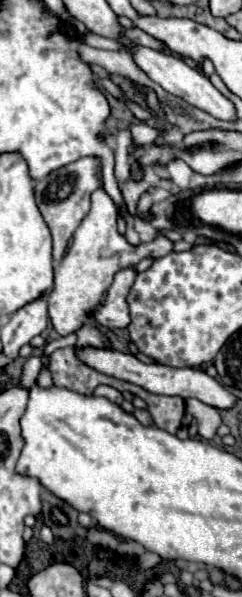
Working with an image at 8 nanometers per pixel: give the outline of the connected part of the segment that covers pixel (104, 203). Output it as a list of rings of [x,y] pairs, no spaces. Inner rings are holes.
[[[104,189],[94,191],[90,213],[84,217],[84,221],[76,229],[68,255],[54,269],[54,289],[48,295],[48,315],[50,315],[54,329],[60,335],[78,331],[86,323],[90,311],[94,311],[96,305],[102,301],[102,295],[110,287],[116,271],[128,269],[146,257],[160,259],[172,253],[172,249],[174,249],[174,243],[166,235],[158,235],[154,241],[140,243],[138,247],[130,245],[126,237],[120,235],[116,229],[114,201],[106,195]]]

